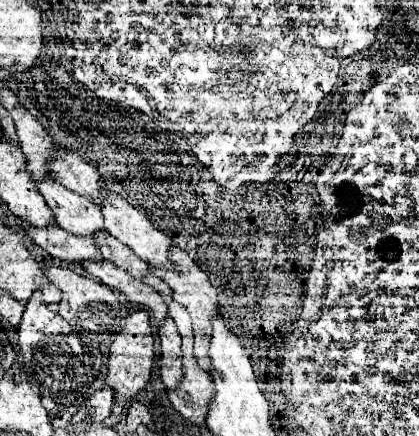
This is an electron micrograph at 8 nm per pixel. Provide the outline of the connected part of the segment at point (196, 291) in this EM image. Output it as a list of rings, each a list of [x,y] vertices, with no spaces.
[[[172,247],[172,263],[176,265],[176,271],[170,269],[156,269],[152,267],[152,271],[156,271],[174,291],[174,301],[178,301],[180,305],[184,305],[192,317],[192,327],[194,327],[194,353],[198,359],[198,365],[204,371],[212,371],[212,361],[208,357],[208,347],[210,347],[210,339],[212,339],[212,321],[220,315],[220,303],[218,303],[218,291],[216,287],[210,283],[208,275],[178,247]]]

